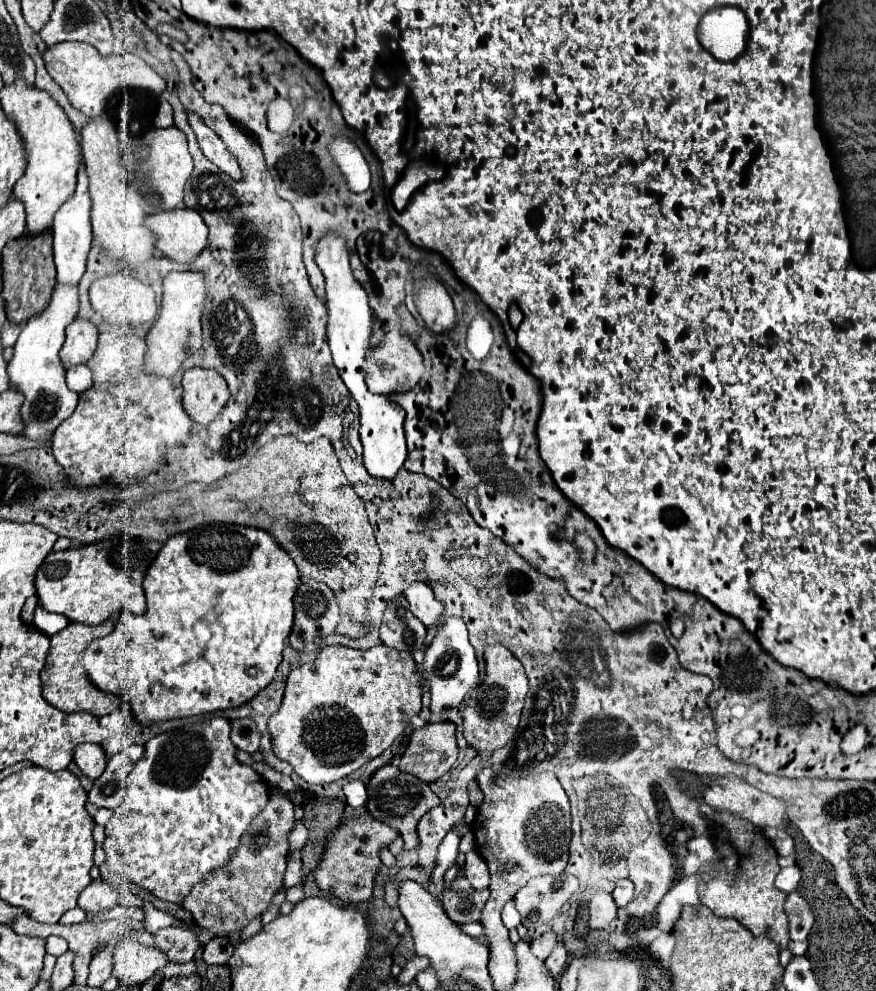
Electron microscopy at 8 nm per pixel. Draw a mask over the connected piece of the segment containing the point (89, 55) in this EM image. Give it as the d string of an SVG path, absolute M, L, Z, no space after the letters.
M61 42L55 48L47 48L43 54L43 60L45 60L47 72L63 88L71 106L89 118L97 118L105 110L107 98L123 86L151 90L157 96L161 96L167 88L165 80L139 56L135 54L101 56L93 46L83 42Z

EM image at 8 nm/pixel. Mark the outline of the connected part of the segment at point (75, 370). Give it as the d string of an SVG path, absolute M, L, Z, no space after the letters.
M85 364L73 366L71 370L67 370L67 386L73 392L85 392L91 386L91 370Z

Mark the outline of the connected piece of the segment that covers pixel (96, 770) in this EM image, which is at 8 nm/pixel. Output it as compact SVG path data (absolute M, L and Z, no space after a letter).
M89 742L75 746L73 760L79 766L79 770L91 780L99 778L107 764L107 756L105 756L103 748L99 744L89 744Z

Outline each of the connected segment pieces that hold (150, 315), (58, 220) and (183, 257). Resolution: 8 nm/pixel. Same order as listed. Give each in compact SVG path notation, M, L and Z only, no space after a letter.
M123 270L113 276L99 278L91 284L89 290L89 300L97 316L101 316L105 322L115 324L115 326L143 326L151 324L157 314L157 302L155 302L155 292L139 282L131 272Z
M81 162L79 174L77 174L77 190L71 200L67 200L61 210L55 214L53 222L53 256L55 256L55 266L57 266L57 284L79 284L83 272L85 272L85 260L91 250L91 222L89 222L89 210L91 210L91 200L89 200L89 180L85 166Z
M175 208L147 216L147 228L157 236L157 250L175 262L193 262L209 244L207 224L191 208Z

